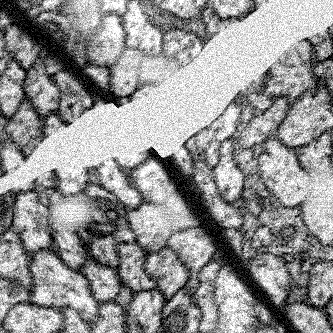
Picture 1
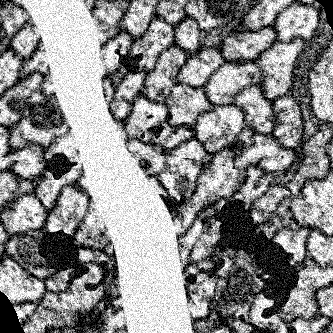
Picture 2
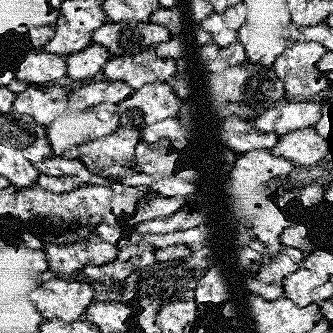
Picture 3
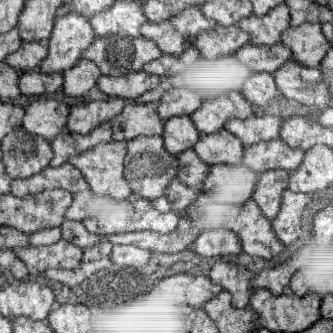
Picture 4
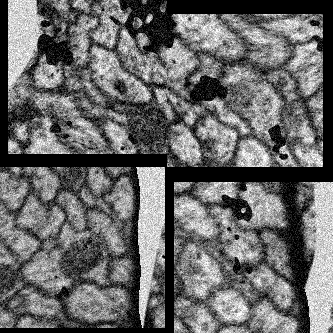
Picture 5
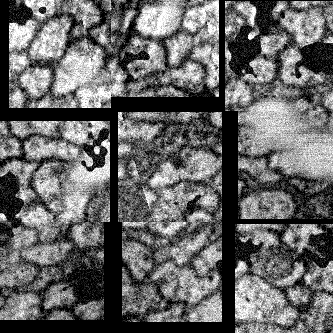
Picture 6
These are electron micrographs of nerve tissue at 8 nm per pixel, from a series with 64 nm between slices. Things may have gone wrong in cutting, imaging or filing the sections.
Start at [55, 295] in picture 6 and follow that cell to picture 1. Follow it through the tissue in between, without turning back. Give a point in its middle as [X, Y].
[114, 178]

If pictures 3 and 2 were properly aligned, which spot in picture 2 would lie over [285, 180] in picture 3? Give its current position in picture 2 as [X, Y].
[310, 56]

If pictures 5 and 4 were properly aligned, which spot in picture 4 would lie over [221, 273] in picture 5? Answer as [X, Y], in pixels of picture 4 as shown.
[290, 102]

